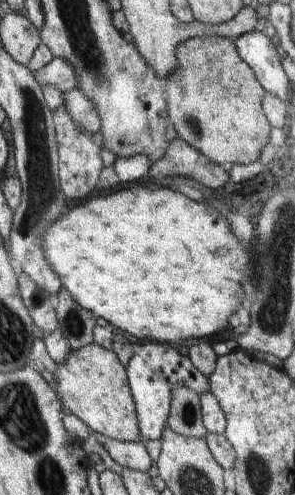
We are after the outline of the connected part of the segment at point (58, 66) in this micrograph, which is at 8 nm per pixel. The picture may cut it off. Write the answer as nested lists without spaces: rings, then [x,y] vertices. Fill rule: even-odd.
[[[53,58],[47,65],[31,71],[31,73],[41,87],[52,85],[60,92],[65,92],[77,89],[77,77],[75,77],[73,71],[75,69],[64,59]]]

